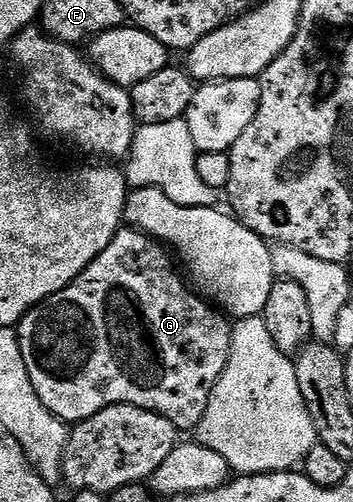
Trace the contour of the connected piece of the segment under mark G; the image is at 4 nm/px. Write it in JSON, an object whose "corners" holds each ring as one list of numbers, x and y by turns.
{"corners":[[122,228,69,286,39,302,18,323,30,384,34,384,38,400,54,416,75,424,111,406,137,406,166,416,177,431,195,431,226,368,226,360,230,360,233,323,205,301,179,269,172,267,167,253,149,234]]}

